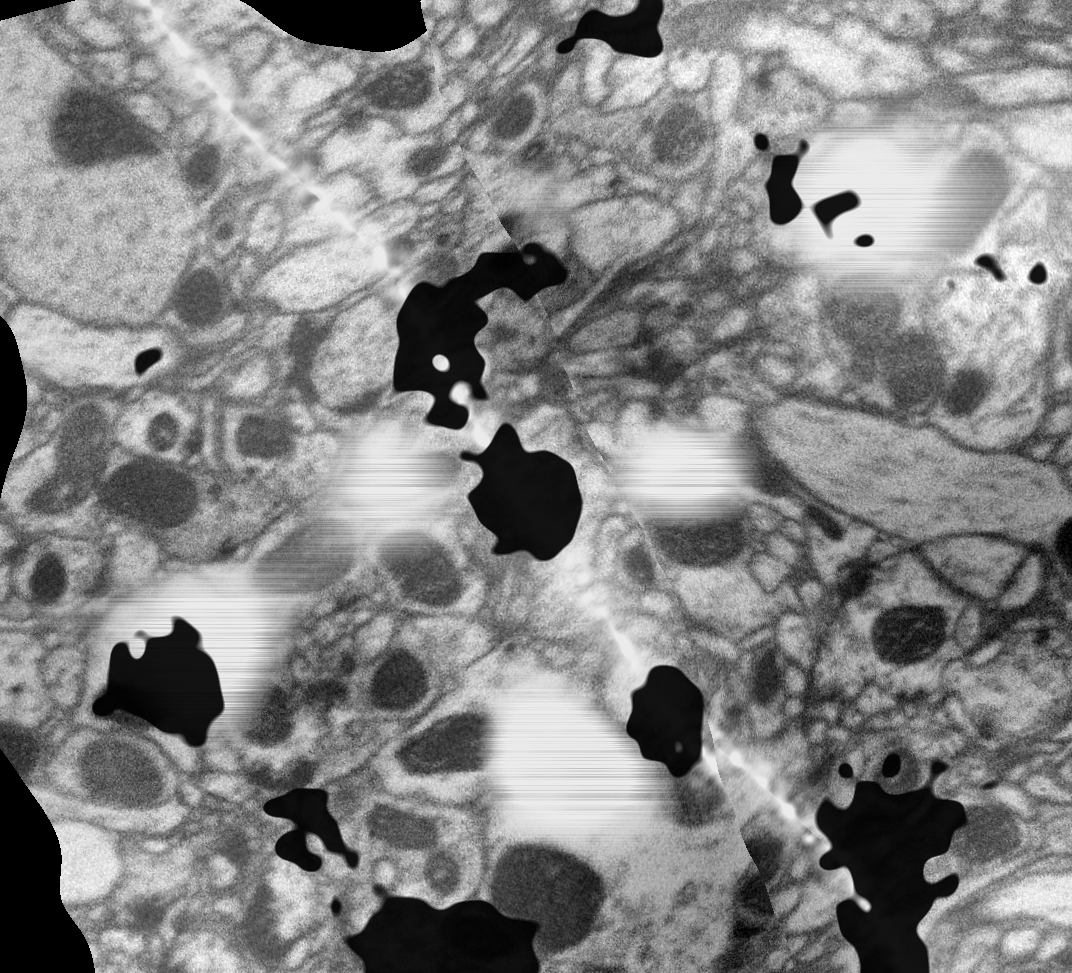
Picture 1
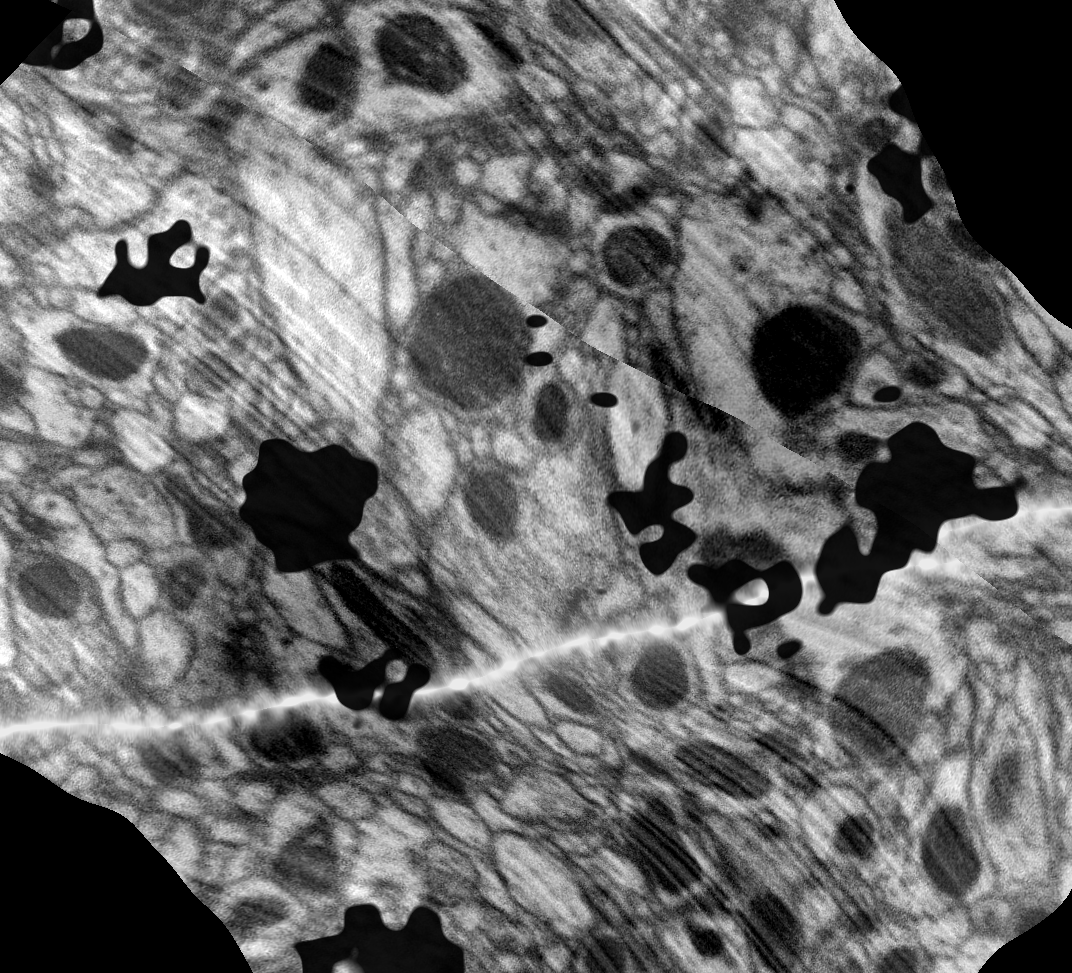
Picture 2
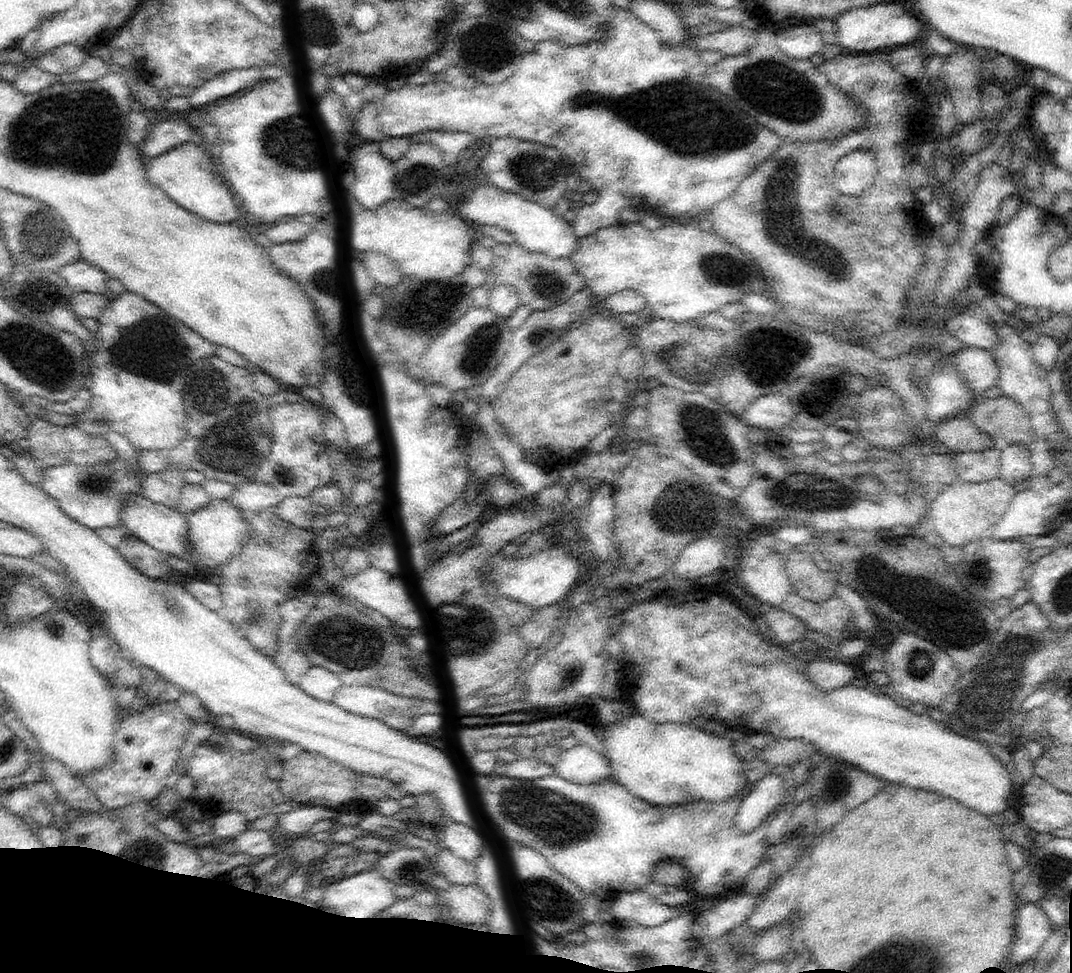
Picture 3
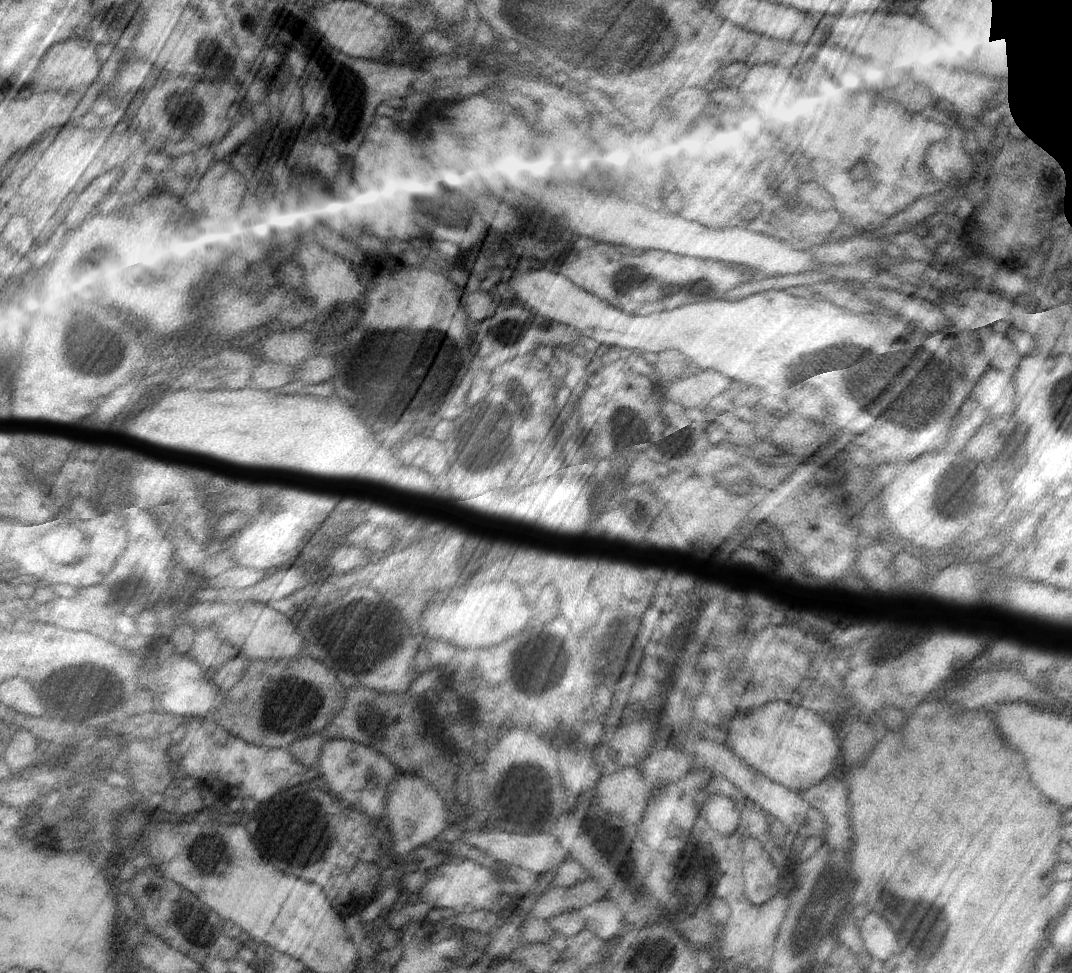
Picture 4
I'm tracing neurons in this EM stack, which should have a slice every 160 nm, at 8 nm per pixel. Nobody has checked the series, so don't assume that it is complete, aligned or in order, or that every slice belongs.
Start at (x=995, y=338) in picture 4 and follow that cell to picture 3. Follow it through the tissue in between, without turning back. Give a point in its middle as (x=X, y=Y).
(x=977, y=367)

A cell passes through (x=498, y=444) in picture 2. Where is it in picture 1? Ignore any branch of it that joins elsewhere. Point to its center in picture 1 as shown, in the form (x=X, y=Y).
(x=613, y=526)

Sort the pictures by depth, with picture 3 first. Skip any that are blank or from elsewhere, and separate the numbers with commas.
3, 1, 2, 4

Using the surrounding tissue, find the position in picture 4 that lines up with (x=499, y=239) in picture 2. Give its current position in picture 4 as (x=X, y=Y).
(x=384, y=291)

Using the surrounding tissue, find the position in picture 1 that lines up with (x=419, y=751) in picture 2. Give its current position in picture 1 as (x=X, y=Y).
(x=446, y=239)

